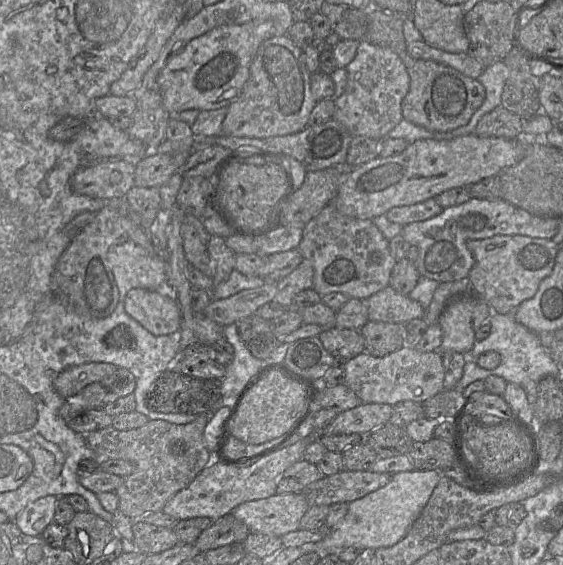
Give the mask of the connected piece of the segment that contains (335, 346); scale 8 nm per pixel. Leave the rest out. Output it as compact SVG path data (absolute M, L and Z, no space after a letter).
M332 326L324 328L318 337L324 348L334 356L336 363L365 351L365 342L359 330Z

